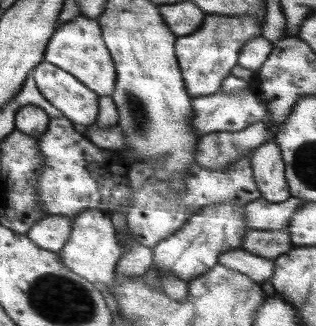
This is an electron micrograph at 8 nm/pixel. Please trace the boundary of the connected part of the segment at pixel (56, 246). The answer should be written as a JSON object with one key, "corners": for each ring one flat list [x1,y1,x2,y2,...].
{"corners":[[49,215,39,221,28,234,37,245,61,253,72,239,75,221,76,218,65,215]]}

